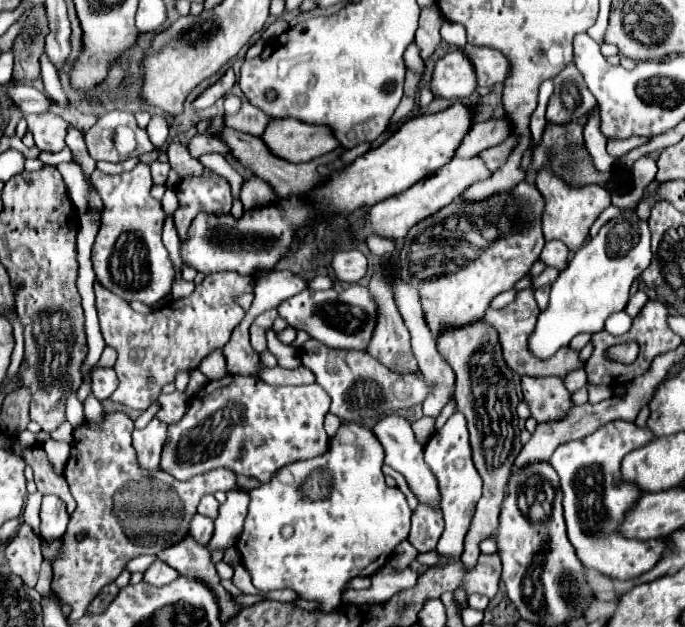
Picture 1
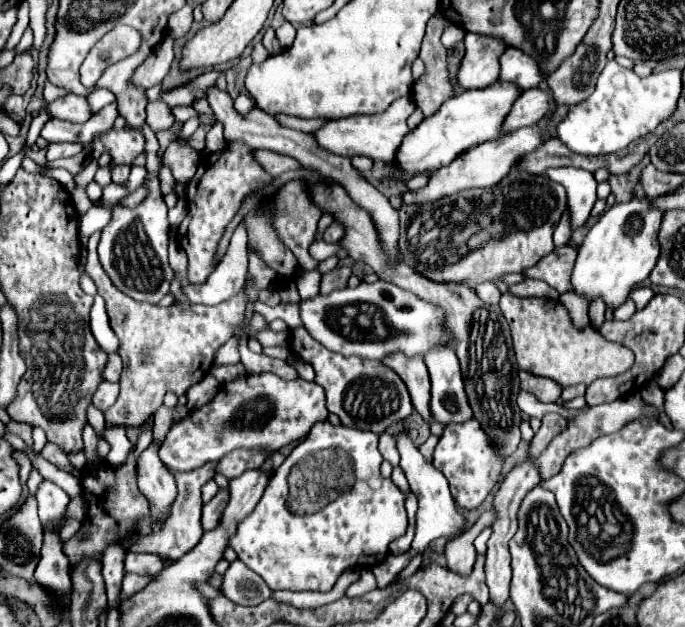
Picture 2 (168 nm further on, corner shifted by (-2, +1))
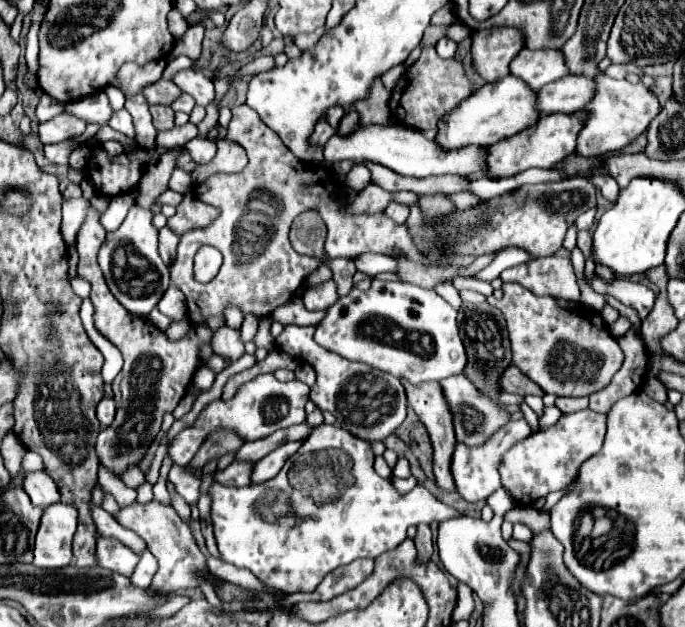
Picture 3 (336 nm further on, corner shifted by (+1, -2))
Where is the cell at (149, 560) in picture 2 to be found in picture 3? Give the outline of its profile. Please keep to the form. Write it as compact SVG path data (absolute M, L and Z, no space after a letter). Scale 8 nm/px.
M99 538L97 540L97 560L101 568L117 572L121 576L131 576L139 556L133 554L125 544L115 538Z

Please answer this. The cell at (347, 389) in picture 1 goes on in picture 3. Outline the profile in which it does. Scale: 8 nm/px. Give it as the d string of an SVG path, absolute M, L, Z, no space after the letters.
M285 326L277 338L277 346L289 356L303 360L315 368L317 382L311 388L309 398L325 412L331 412L337 418L337 424L357 438L369 442L381 442L393 434L405 420L405 390L399 378L375 370L369 364L345 360L317 342L313 342L315 326Z

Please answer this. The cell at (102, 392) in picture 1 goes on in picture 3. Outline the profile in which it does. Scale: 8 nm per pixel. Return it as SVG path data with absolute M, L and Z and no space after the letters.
M103 398L97 406L97 418L101 422L101 426L109 426L113 422L113 416L115 416L115 400L113 398Z

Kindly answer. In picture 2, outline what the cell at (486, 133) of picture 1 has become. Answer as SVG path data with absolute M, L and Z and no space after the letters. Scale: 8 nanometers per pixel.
M528 89L520 95L520 99L514 103L510 115L504 121L502 131L510 133L514 129L526 127L526 125L534 125L540 119L544 119L546 115L550 115L554 111L552 107L552 97L548 91L544 89Z

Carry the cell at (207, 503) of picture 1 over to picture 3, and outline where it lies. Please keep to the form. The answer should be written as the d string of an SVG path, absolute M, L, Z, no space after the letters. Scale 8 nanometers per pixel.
M171 466L169 470L169 480L175 484L175 490L185 498L187 504L195 506L199 500L199 490L201 490L201 480L191 476L183 466Z

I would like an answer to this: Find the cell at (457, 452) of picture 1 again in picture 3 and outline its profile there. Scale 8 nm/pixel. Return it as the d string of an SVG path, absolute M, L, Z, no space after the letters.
M521 418L517 422L509 420L507 424L503 424L485 444L481 446L467 446L463 442L455 444L455 452L451 456L451 474L453 474L453 482L455 482L455 490L459 492L459 496L467 502L477 502L477 500L487 500L491 492L495 492L501 486L501 478L499 478L499 464L503 460L503 454L515 446L517 442L521 442L523 438L527 438L531 434L531 428L527 426L527 422Z

